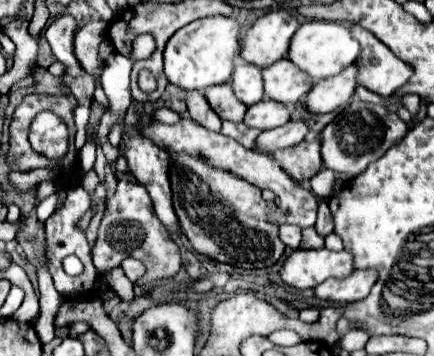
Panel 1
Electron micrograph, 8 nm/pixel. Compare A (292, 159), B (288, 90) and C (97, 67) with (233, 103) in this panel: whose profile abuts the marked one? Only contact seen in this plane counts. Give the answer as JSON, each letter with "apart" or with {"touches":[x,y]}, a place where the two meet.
{"A":"apart","B":"apart","C":"apart"}

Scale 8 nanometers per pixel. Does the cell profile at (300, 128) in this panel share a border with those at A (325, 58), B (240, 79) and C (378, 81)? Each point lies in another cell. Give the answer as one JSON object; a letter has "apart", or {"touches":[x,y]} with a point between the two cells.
{"A":"apart","B":"apart","C":"apart"}

